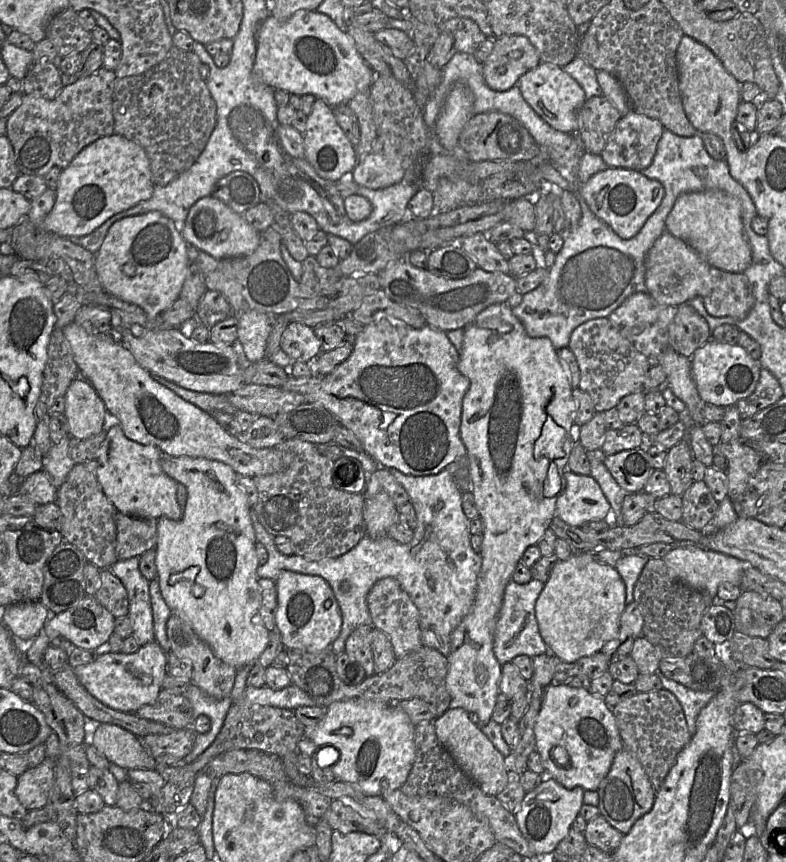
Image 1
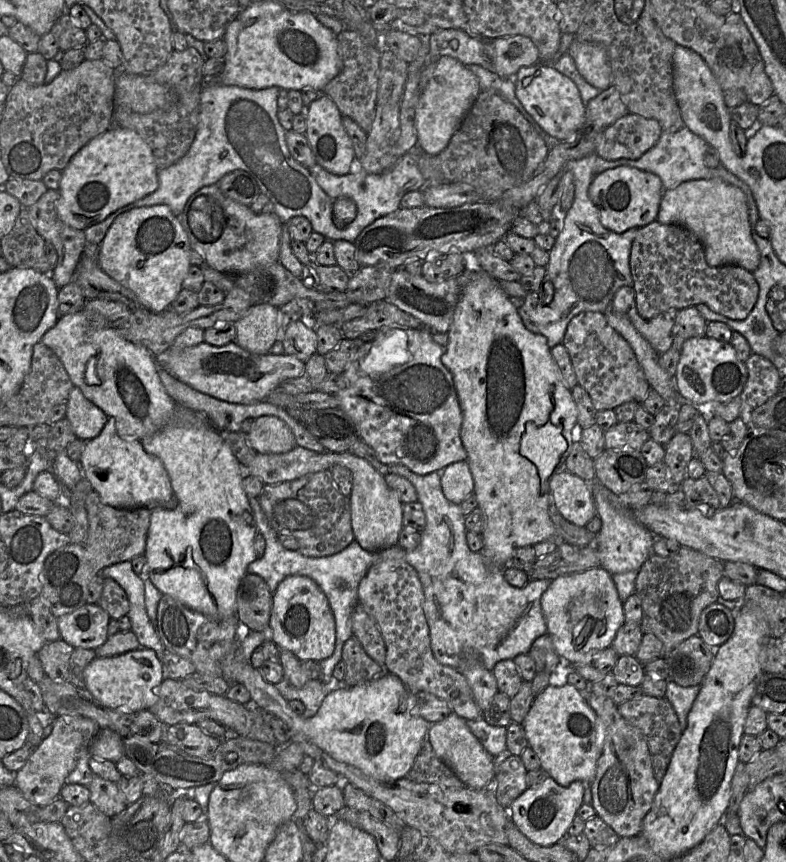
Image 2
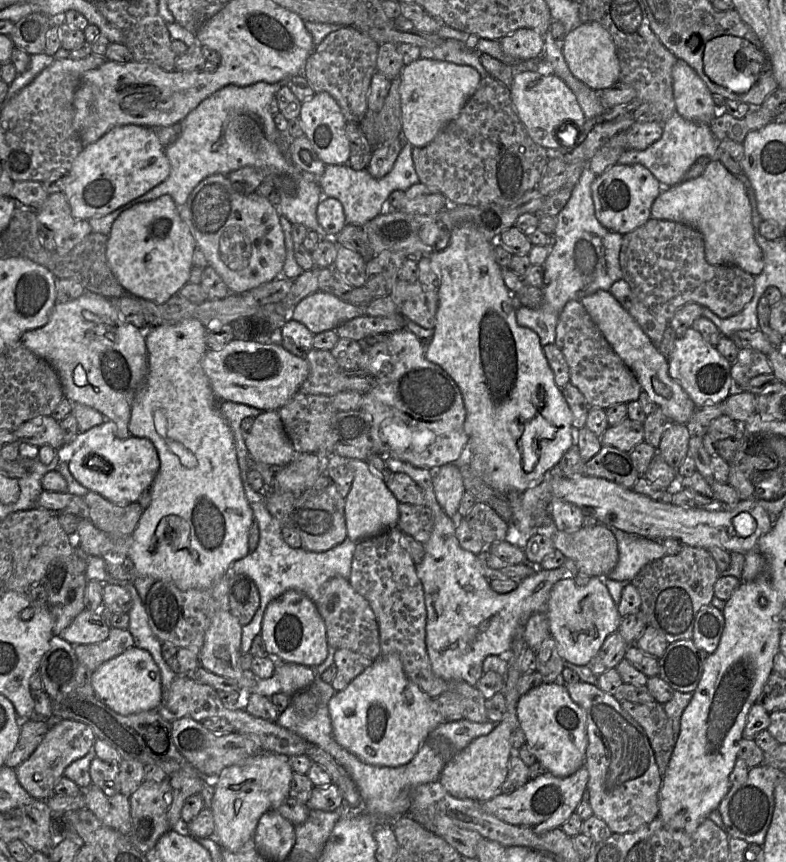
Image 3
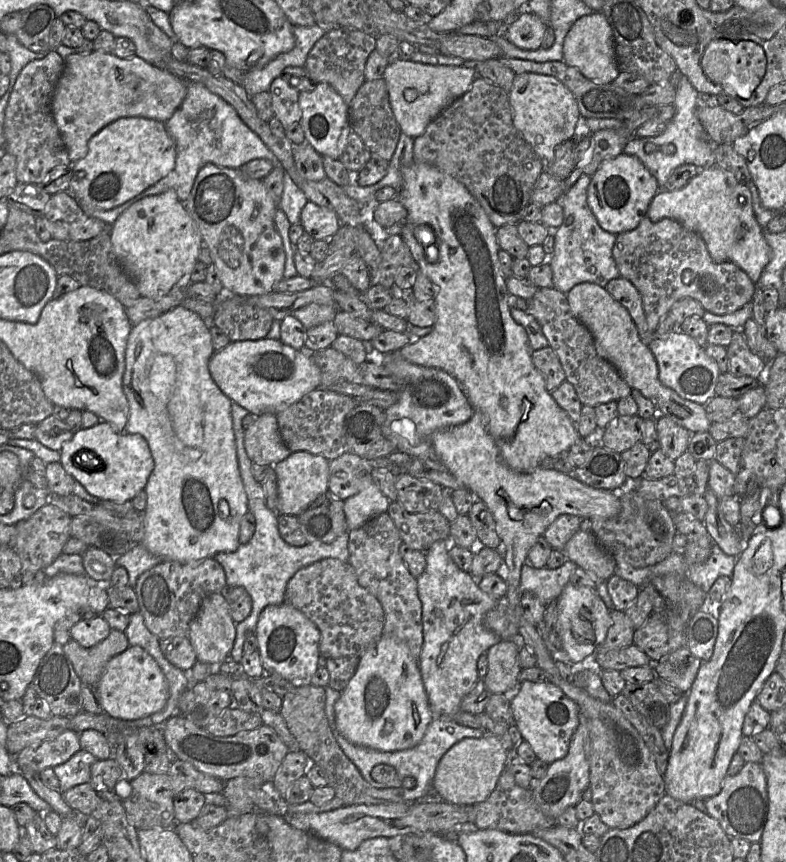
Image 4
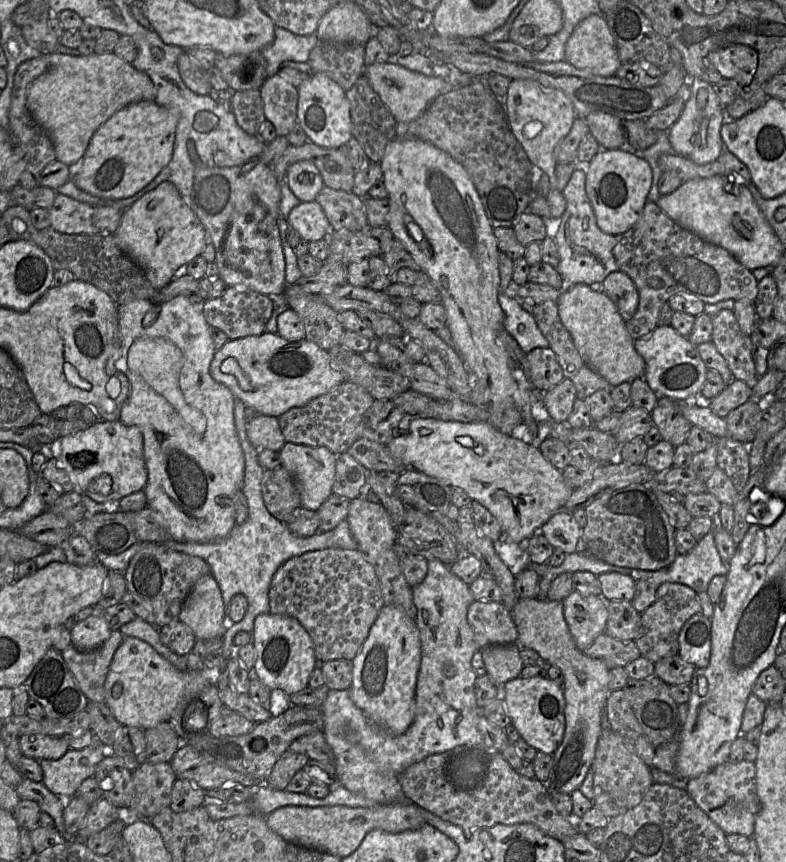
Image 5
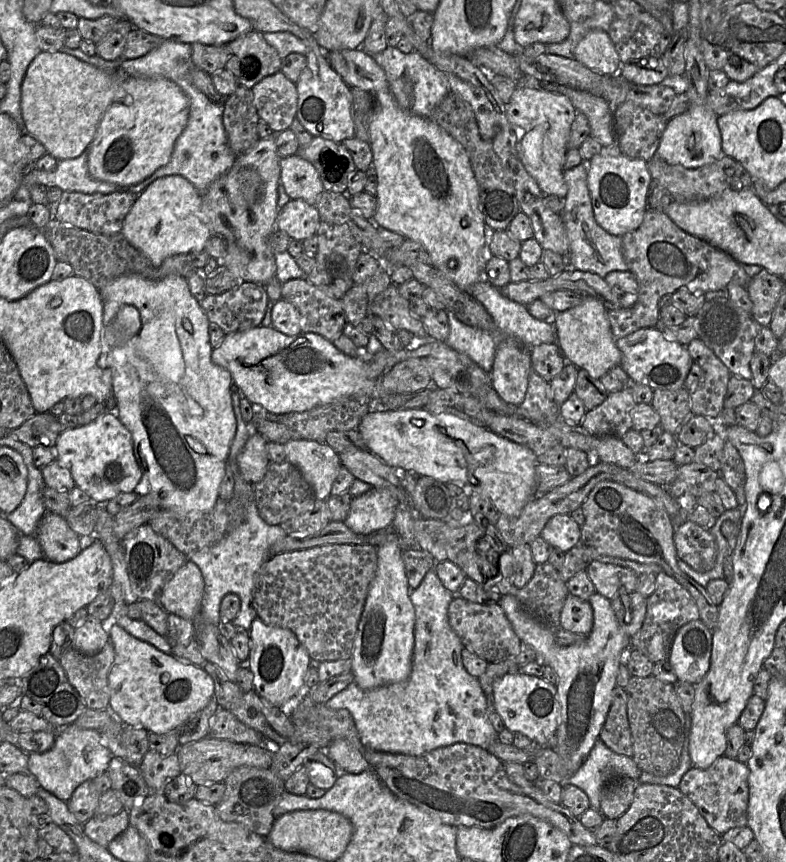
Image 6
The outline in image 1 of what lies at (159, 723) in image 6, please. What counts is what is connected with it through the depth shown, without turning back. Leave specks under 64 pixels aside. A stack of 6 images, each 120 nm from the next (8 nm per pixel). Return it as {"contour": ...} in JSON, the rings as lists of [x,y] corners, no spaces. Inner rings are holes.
{"contour":[[[153,641],[132,654],[104,651],[94,662],[77,666],[73,672],[88,693],[104,705],[121,712],[135,713],[140,707],[156,701],[167,674],[167,663],[167,653]]]}

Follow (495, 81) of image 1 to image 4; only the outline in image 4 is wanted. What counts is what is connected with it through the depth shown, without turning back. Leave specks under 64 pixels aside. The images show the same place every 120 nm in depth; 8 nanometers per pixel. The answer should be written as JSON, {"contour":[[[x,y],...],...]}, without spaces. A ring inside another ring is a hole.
{"contour":[[[527,11],[505,30],[505,38],[522,50],[538,50],[545,37],[549,24],[543,22],[537,15]]]}

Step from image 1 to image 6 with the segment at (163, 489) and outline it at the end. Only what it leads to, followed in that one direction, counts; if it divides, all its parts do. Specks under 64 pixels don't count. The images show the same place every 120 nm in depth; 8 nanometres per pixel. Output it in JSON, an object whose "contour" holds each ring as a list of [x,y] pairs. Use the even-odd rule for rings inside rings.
{"contour":[[[105,413],[87,425],[65,430],[58,436],[55,448],[57,463],[70,470],[75,485],[97,503],[107,503],[119,494],[133,492],[142,480],[142,471],[133,453],[131,433],[115,414]]]}

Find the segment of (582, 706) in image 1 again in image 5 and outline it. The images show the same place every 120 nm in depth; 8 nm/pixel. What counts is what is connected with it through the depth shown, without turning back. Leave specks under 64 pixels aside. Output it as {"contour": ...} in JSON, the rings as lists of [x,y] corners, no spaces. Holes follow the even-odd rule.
{"contour":[[[517,677],[502,687],[502,699],[511,724],[520,737],[537,751],[553,754],[561,744],[565,732],[565,696],[562,686],[549,678]]]}

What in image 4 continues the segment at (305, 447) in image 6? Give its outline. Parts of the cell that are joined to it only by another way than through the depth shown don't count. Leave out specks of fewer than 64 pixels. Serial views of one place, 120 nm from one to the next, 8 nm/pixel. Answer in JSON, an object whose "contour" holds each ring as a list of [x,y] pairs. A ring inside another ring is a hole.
{"contour":[[[296,451],[274,464],[278,482],[278,508],[280,514],[299,515],[319,496],[326,493],[329,481],[329,460],[307,451]]]}

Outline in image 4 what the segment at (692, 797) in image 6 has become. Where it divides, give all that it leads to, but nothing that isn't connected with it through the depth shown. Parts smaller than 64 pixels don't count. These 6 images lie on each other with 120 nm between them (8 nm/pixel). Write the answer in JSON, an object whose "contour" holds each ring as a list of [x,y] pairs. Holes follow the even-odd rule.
{"contour":[[[747,762],[738,774],[726,775],[721,791],[705,799],[704,804],[708,815],[719,822],[728,837],[760,842],[769,809],[767,780],[761,763]]]}

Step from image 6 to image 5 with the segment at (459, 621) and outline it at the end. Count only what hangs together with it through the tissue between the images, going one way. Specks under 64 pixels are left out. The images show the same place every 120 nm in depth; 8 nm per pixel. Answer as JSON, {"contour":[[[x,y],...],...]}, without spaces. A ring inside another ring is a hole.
{"contour":[[[474,600],[468,608],[467,621],[480,650],[489,645],[518,643],[511,611],[502,602]]]}

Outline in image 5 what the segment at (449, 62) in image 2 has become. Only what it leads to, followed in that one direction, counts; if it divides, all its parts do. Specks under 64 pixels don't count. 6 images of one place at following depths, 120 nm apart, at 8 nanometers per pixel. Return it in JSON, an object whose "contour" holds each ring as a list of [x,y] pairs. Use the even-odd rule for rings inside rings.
{"contour":[[[391,63],[366,66],[363,76],[368,79],[372,88],[380,96],[397,123],[416,120],[425,112],[435,98],[455,88],[449,80],[444,78],[426,76]]]}

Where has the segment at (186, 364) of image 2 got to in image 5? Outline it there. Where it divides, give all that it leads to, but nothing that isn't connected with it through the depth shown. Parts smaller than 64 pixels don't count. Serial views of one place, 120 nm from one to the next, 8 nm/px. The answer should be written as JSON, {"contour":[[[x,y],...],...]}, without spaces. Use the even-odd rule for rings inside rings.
{"contour":[[[263,332],[260,335],[229,339],[216,350],[209,369],[211,377],[226,386],[235,398],[241,400],[245,407],[254,409],[257,414],[280,417],[289,409],[301,407],[312,399],[323,395],[342,383],[344,375],[331,365],[327,350],[306,338],[291,342],[278,333]]]}

